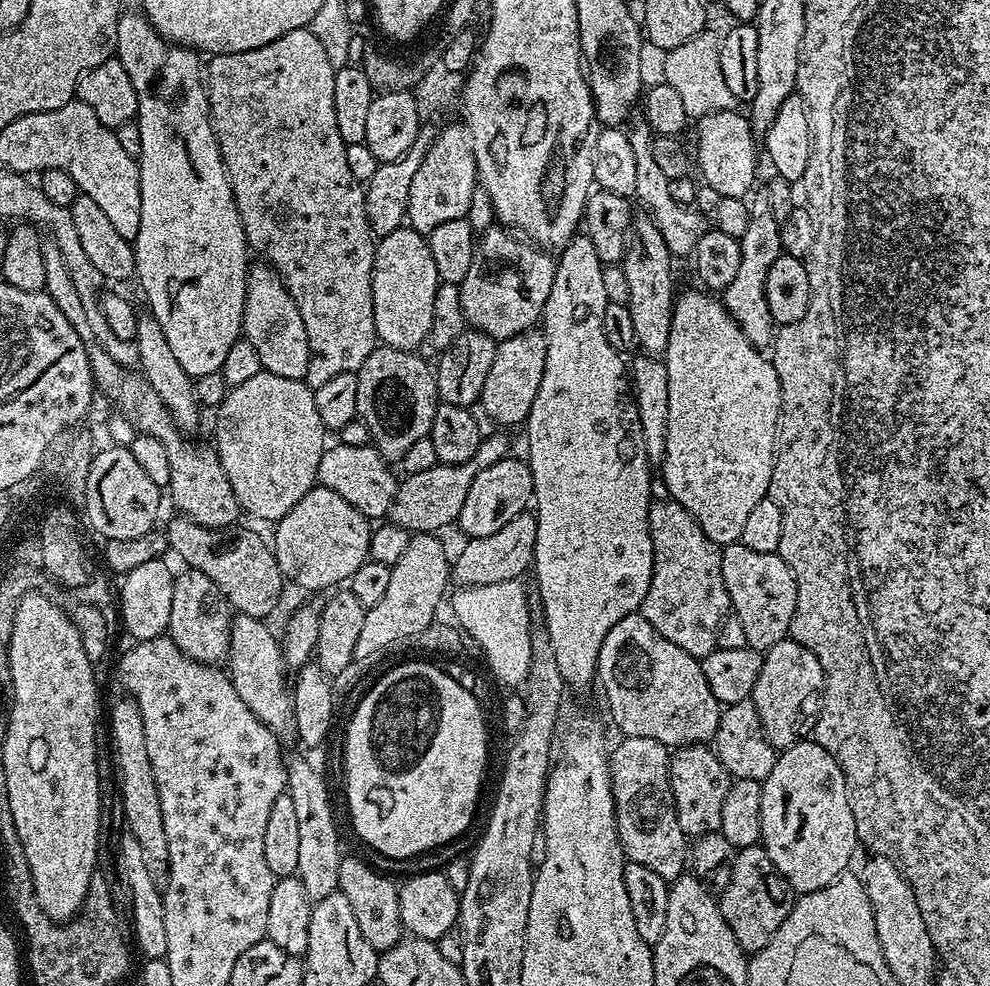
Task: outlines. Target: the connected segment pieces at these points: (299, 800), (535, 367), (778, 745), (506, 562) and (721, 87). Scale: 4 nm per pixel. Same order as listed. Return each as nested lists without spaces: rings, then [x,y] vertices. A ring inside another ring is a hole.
[[[289,755],[286,767],[286,794],[298,809],[298,831],[302,834],[302,850],[298,854],[296,875],[299,876],[309,900],[315,902],[326,898],[326,894],[334,894],[340,887],[338,866],[342,851],[340,852],[340,832],[336,829],[336,816],[332,813],[333,793],[325,773],[319,767],[316,769],[306,757]]]
[[[539,327],[527,328],[522,334],[499,341],[494,354],[494,363],[490,365],[490,374],[486,374],[486,383],[478,403],[490,414],[493,425],[520,424],[527,421],[530,406],[538,394],[542,382],[542,370],[546,362],[546,342]]]
[[[791,638],[769,648],[767,652],[763,653],[763,657],[762,670],[758,674],[758,682],[754,682],[750,699],[755,708],[758,707],[758,702],[776,704],[776,710],[768,712],[768,716],[772,716],[772,720],[766,720],[766,726],[762,726],[762,730],[773,748],[783,750],[792,745],[790,743],[792,728],[788,728],[788,726],[790,726],[790,720],[792,720],[798,704],[802,702],[802,698],[806,698],[814,690],[823,693],[824,671],[818,658],[814,658],[814,654],[810,650],[806,650],[806,646],[802,646],[797,640]],[[772,684],[780,684],[780,690],[778,690],[778,686],[776,686],[776,690],[772,690],[774,688]]]
[[[525,510],[521,516],[515,516],[502,530],[486,534],[486,538],[474,538],[465,543],[460,553],[455,553],[450,564],[450,576],[457,585],[473,588],[486,586],[494,582],[520,580],[523,572],[533,563],[536,554],[536,518],[531,511]]]
[[[711,30],[698,33],[694,38],[682,42],[682,46],[667,49],[664,60],[663,83],[674,86],[674,90],[686,105],[686,114],[690,118],[699,118],[715,112],[731,112],[738,101],[722,78],[722,62],[720,61],[720,40]]]

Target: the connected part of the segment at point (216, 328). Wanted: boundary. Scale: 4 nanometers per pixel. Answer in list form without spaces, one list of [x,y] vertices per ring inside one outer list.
[[[125,11],[118,22],[118,34],[116,35],[115,59],[126,66],[126,74],[130,74],[130,82],[134,82],[134,90],[138,94],[138,110],[134,123],[142,134],[142,150],[138,157],[140,165],[140,189],[142,190],[142,226],[138,226],[138,238],[134,242],[136,250],[136,274],[135,279],[140,280],[140,288],[148,299],[147,311],[162,326],[162,334],[166,334],[166,343],[170,351],[178,358],[182,370],[193,378],[202,374],[214,374],[221,371],[226,354],[230,351],[236,340],[241,339],[244,326],[244,298],[248,285],[248,269],[250,267],[250,249],[248,239],[244,237],[242,218],[238,214],[238,206],[234,202],[232,187],[228,181],[228,175],[222,162],[220,147],[216,141],[216,135],[212,129],[212,119],[208,109],[208,90],[206,76],[202,71],[202,60],[193,49],[186,48],[182,44],[173,44],[171,40],[163,40],[156,33],[154,26],[148,21],[148,17],[139,11]]]

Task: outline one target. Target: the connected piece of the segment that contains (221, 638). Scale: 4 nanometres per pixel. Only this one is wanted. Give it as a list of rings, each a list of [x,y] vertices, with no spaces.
[[[185,567],[174,576],[174,599],[170,605],[167,636],[190,658],[203,664],[219,665],[228,655],[233,613],[222,590],[198,570]]]

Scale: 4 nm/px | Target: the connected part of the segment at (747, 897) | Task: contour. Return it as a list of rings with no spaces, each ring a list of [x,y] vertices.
[[[760,844],[739,849],[732,858],[730,882],[719,893],[718,903],[726,926],[734,930],[734,938],[745,953],[761,952],[772,935],[786,922],[786,914],[794,903],[794,893],[786,878],[770,862],[770,854]]]

